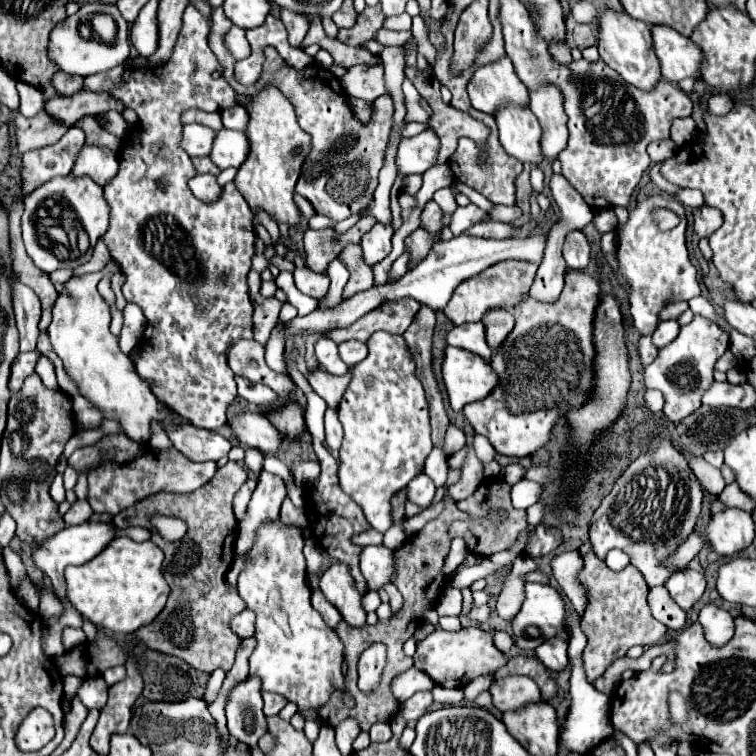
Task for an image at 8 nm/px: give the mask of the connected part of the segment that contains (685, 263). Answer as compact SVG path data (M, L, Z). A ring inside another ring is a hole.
M650 196L638 202L634 210L630 210L630 218L626 226L620 230L618 238L618 272L620 276L628 282L630 286L630 312L636 330L642 336L654 334L658 326L658 312L664 308L668 302L678 302L678 300L690 300L694 296L700 296L700 284L698 284L698 274L696 268L688 260L688 250L686 250L686 216L684 216L684 206L678 204L670 196ZM656 208L668 208L678 214L680 224L668 232L662 232L654 224L654 210Z

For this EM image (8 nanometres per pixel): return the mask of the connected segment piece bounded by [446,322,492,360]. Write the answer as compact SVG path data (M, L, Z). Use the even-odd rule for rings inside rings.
M482 322L454 326L446 334L446 344L448 346L456 346L456 348L464 348L464 350L470 350L470 352L482 356L484 360L488 360L492 356L490 346L486 346L486 336L484 336Z

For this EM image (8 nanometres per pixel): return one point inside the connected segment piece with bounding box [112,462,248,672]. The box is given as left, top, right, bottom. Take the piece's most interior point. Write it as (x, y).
(195, 624)

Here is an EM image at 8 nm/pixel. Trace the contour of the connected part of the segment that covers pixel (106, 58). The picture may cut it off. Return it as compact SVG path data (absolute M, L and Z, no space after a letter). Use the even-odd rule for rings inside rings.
M90 2L90 4L84 4L74 16L68 16L66 20L62 20L58 26L54 26L52 34L50 34L50 44L48 44L48 56L50 60L66 74L72 74L72 76L90 76L90 74L100 74L100 72L108 72L116 66L122 66L128 58L130 58L130 32L128 32L128 22L122 18L120 10L114 6L114 4L102 4L102 2ZM92 14L110 14L116 24L118 24L118 36L112 44L102 44L98 40L84 40L80 34L78 34L78 26L80 22L84 22L88 16Z

